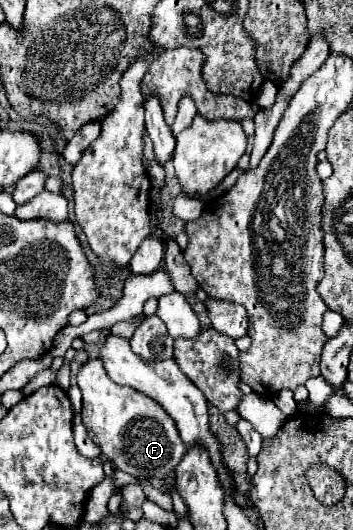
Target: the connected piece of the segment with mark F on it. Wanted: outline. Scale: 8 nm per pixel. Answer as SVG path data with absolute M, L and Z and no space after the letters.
M101 358L83 364L77 374L77 384L83 394L83 424L91 440L117 464L119 470L135 478L163 478L181 462L185 446L169 414L165 414L165 410L161 410L149 396L129 386L117 386L103 368Z

